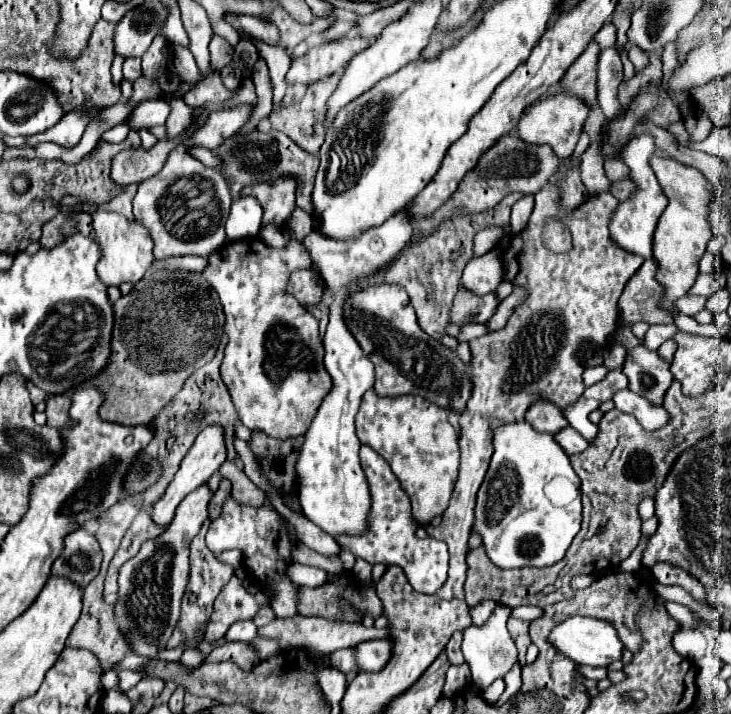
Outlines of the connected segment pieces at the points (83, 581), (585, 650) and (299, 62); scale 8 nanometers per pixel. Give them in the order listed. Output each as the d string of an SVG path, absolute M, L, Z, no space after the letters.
M80 528L66 536L62 556L56 558L52 574L66 576L78 586L86 586L98 574L100 562L102 562L100 544L96 542L94 534Z
M572 616L564 622L560 622L548 636L548 642L566 658L580 666L608 666L616 660L622 658L622 648L624 644L620 642L616 630L612 624L596 618L582 618L582 616Z
M344 36L340 40L314 46L304 56L296 58L286 74L288 84L310 84L320 78L326 78L346 66L346 62L364 50L368 46L368 40L360 36Z

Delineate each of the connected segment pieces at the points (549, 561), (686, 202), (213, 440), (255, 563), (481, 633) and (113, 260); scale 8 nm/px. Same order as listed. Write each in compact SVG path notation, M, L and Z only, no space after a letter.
M526 422L494 432L494 456L478 490L474 526L488 558L500 568L552 566L570 548L582 522L580 478L552 434L540 434Z
M652 156L650 162L660 182L660 188L668 196L668 206L658 220L654 242L652 242L652 258L658 264L656 280L664 286L664 298L660 300L660 308L676 316L678 310L674 306L674 300L682 298L684 292L692 288L698 276L698 262L706 250L708 240L712 238L708 224L708 204L712 200L712 194L708 190L708 182L704 174L698 172L696 168L680 164L674 158L662 158L662 156Z
M212 424L212 426L206 426L200 434L198 434L198 438L196 438L196 442L194 442L194 446L190 448L190 452L186 454L186 458L182 460L182 464L180 464L180 470L176 472L176 476L174 476L174 480L170 482L170 486L166 488L166 492L164 492L164 496L152 506L152 520L156 522L156 524L160 524L160 526L166 526L166 524L170 524L172 522L172 518L174 518L174 510L178 508L178 504L192 492L192 490L196 490L198 486L202 486L222 464L224 464L224 460L226 460L226 442L224 442L224 428L220 426L220 424Z
M228 498L220 518L210 524L210 530L206 534L206 544L214 554L220 554L228 548L240 548L244 552L244 564L248 572L256 576L256 580L262 586L270 586L278 592L270 604L276 618L290 618L296 614L298 586L292 584L286 576L286 568L293 562L286 522L287 520L280 517L270 504L262 508L252 508L252 506L240 506L232 498Z
M498 604L494 608L494 612L490 614L490 618L488 618L486 624L482 624L482 626L474 626L472 624L472 626L468 626L464 630L462 654L464 654L466 664L470 664L472 682L480 690L486 690L496 678L502 678L512 668L512 664L516 662L516 646L514 646L512 636L506 630L506 622L510 618L510 612L512 612L510 606Z
M96 210L92 212L92 228L102 246L102 257L96 265L96 271L107 287L120 286L122 282L136 284L150 270L154 262L154 254L152 254L154 246L152 246L152 238L144 224L136 220L130 222L122 214L116 214L116 212Z

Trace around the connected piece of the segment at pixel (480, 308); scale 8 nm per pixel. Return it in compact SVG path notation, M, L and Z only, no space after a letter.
M460 286L458 294L454 298L454 304L452 304L450 320L458 326L466 326L470 322L484 324L494 314L496 306L498 306L498 300L496 300L494 292L484 294L484 296L478 298L476 294L472 294L464 286Z

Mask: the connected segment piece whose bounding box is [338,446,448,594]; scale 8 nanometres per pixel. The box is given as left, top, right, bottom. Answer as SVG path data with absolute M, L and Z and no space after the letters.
M370 446L360 448L360 462L362 470L368 478L368 484L372 484L372 506L368 512L368 534L360 536L344 536L338 538L340 548L350 550L356 558L366 560L368 564L396 564L406 572L408 582L414 590L422 594L434 594L446 578L448 572L448 548L444 542L438 542L434 538L416 538L416 522L412 520L408 494L402 490L400 480L392 474L388 462L374 452Z

